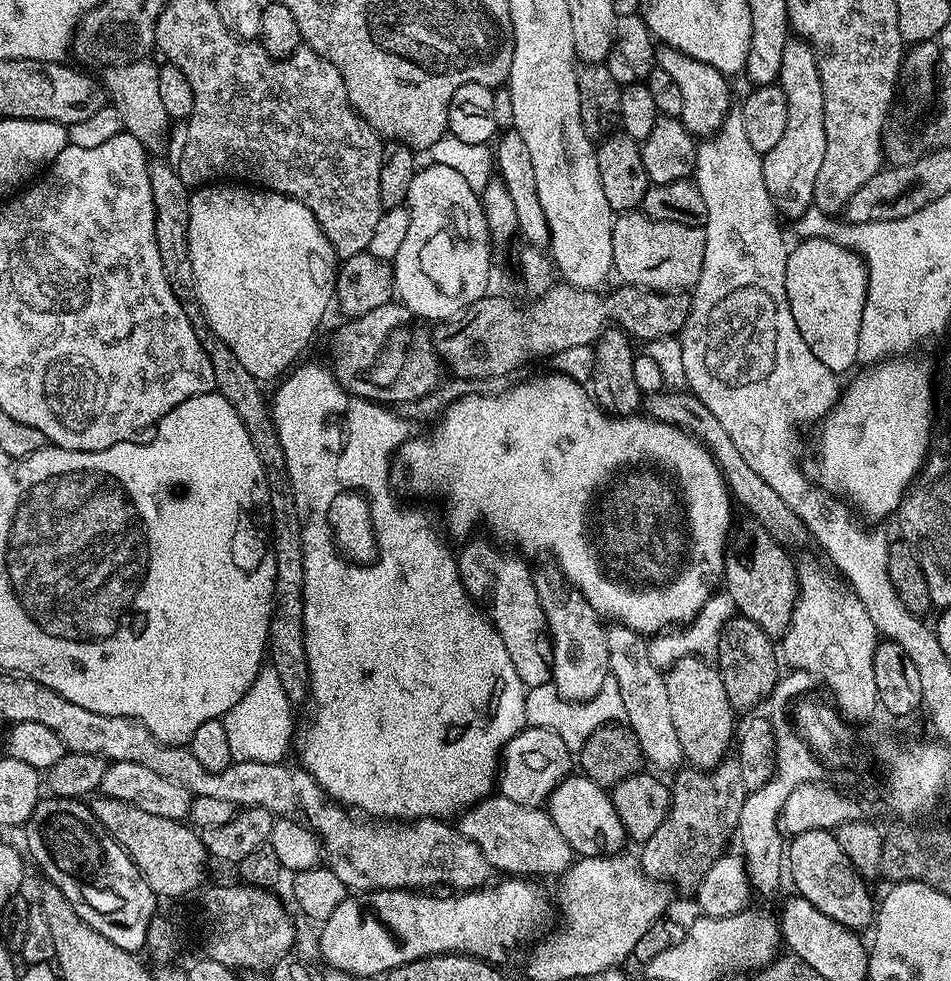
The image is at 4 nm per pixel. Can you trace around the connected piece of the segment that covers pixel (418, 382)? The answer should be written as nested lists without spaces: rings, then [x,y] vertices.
[[[399,302],[378,306],[370,314],[354,316],[343,321],[345,324],[332,336],[332,361],[330,367],[336,378],[351,396],[361,396],[364,400],[375,400],[385,406],[399,406],[431,396],[441,387],[440,372],[442,361],[436,353],[433,333],[429,325]]]

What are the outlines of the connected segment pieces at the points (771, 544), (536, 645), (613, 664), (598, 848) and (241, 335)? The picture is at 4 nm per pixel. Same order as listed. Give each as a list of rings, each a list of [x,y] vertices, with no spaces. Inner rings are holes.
[[[744,518],[741,524],[739,521],[738,527],[731,533],[724,554],[722,584],[732,599],[733,609],[760,626],[771,638],[784,637],[796,605],[798,564],[788,556],[791,556],[789,549],[751,518]]]
[[[469,539],[465,543],[469,544],[456,556],[462,586],[469,596],[488,600],[486,615],[498,630],[502,646],[506,646],[506,654],[510,654],[510,662],[514,662],[514,670],[518,670],[518,678],[522,678],[525,689],[549,683],[552,678],[552,637],[548,635],[546,614],[540,605],[533,569],[528,569],[527,562],[519,560],[524,558],[515,551],[491,539],[476,539]]]
[[[613,623],[606,631],[606,646],[610,650],[608,670],[618,682],[622,694],[622,706],[626,706],[626,721],[642,746],[645,761],[657,773],[672,774],[685,763],[682,742],[678,742],[678,730],[670,719],[670,698],[666,695],[665,673],[659,672],[657,661],[650,658],[648,640],[625,624]]]
[[[568,776],[548,797],[546,811],[554,826],[558,826],[558,834],[570,842],[577,857],[611,856],[619,853],[623,849],[620,847],[626,844],[622,818],[618,818],[618,812],[614,810],[611,795],[588,776]]]
[[[205,186],[191,193],[188,201],[188,249],[190,262],[194,266],[194,286],[198,294],[198,302],[202,302],[202,310],[206,321],[210,322],[214,334],[222,338],[222,342],[234,352],[242,366],[246,366],[250,374],[259,382],[275,381],[283,377],[301,359],[300,351],[311,342],[324,320],[324,315],[334,304],[336,295],[336,274],[338,257],[330,246],[326,234],[322,234],[319,222],[310,214],[310,210],[294,198],[284,196],[281,192],[257,190],[252,186]]]

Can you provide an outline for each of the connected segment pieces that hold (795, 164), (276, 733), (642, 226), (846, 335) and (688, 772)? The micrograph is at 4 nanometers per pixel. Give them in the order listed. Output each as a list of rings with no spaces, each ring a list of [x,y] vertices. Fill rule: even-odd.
[[[799,38],[789,39],[786,50],[782,50],[778,86],[786,94],[786,130],[774,150],[763,153],[762,178],[777,213],[793,221],[813,207],[814,182],[818,182],[818,170],[822,170],[822,158],[826,158],[822,82],[816,53],[807,42]]]
[[[271,666],[259,669],[254,682],[248,686],[242,702],[238,702],[222,717],[230,754],[235,762],[266,762],[278,764],[287,761],[288,747],[293,747],[292,712],[294,705],[282,690],[278,670]]]
[[[643,211],[621,212],[612,222],[612,266],[624,284],[649,288],[655,292],[688,292],[695,288],[702,274],[706,254],[706,234],[703,228],[682,226],[678,222],[658,222]]]
[[[810,238],[800,240],[797,245],[789,251],[786,262],[786,298],[790,302],[790,314],[794,314],[794,326],[798,326],[802,338],[806,338],[806,346],[814,350],[814,358],[818,358],[822,366],[837,374],[851,373],[858,364],[858,330],[862,326],[862,306],[866,306],[868,289],[864,259],[836,240]]]
[[[725,758],[717,768],[707,770],[681,767],[671,777],[670,791],[672,801],[667,818],[648,840],[643,841],[641,848],[644,849],[638,852],[640,868],[652,880],[660,880],[677,889],[694,890],[712,863],[725,855],[727,848],[724,847],[732,831],[741,827],[742,806],[749,791],[742,782],[740,762],[735,758]]]

